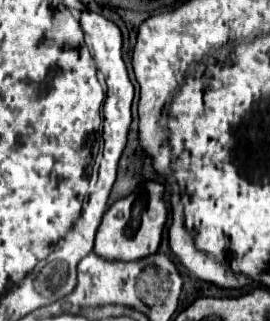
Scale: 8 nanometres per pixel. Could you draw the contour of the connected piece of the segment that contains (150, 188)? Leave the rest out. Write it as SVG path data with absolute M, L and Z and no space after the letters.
M148 181L146 185L138 185L132 195L116 201L102 219L94 253L104 261L140 261L156 253L166 223L166 205L162 201L162 193L164 187L160 183Z

